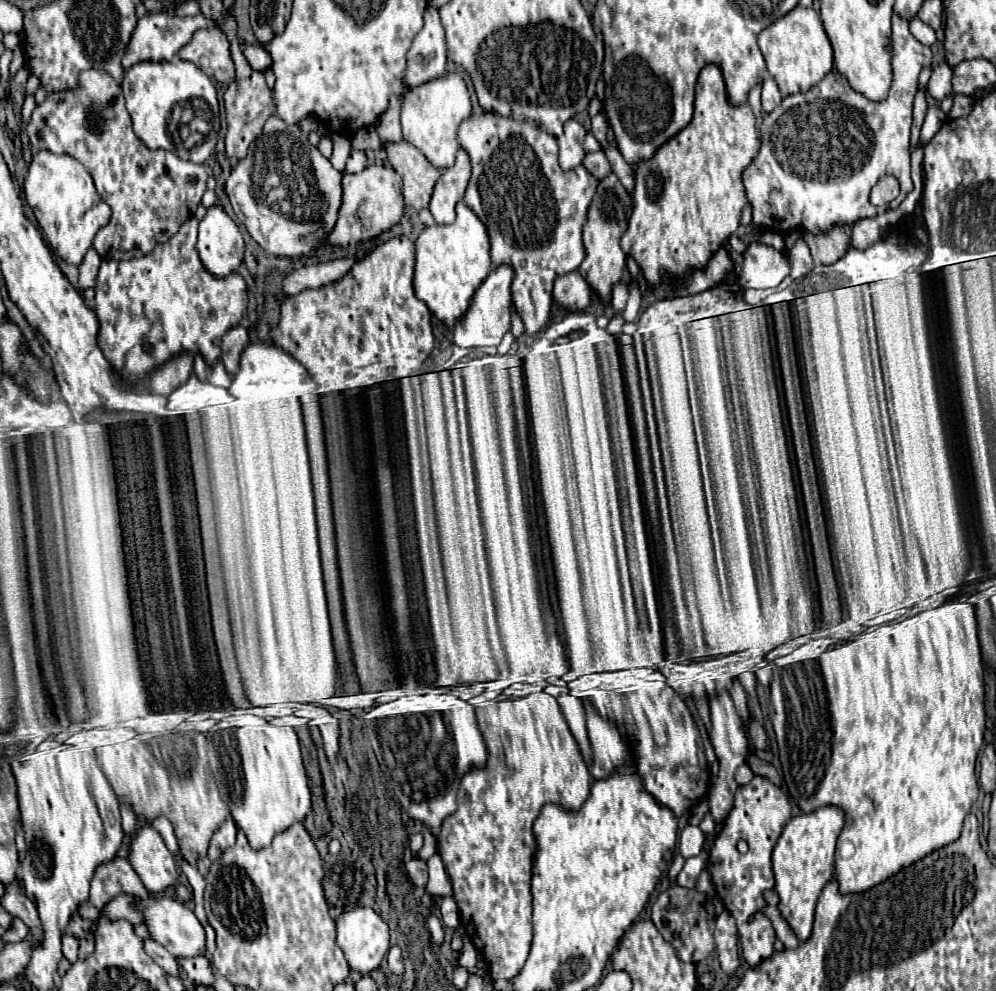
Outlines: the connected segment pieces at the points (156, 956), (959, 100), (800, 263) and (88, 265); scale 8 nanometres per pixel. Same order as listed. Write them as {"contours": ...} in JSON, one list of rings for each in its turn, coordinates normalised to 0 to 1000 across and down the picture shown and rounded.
{"contours":[[[[145,948],[145,958],[147,958],[147,962],[153,966],[153,970],[159,972],[161,976],[167,972],[169,978],[173,978],[173,976],[179,978],[179,974],[177,974],[177,966],[171,964],[171,962],[169,962],[163,954],[159,954],[155,948]]],[[[958,96],[958,106],[956,106],[956,112],[954,112],[954,118],[956,118],[956,120],[960,120],[960,118],[972,118],[976,106],[978,106],[976,98]]],[[[803,241],[797,245],[797,249],[793,251],[793,261],[795,261],[795,282],[807,280],[809,275],[815,273],[815,259],[813,259],[813,251],[809,251],[809,245]]],[[[94,249],[88,251],[88,255],[84,257],[82,265],[78,267],[80,271],[80,280],[78,280],[78,288],[80,292],[88,292],[88,290],[94,290],[96,288],[96,280],[98,280],[98,269],[100,269],[100,259],[96,255]]]]}

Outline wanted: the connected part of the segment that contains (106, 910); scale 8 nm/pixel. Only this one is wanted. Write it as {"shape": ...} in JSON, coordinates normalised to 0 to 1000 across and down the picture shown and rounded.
{"shape":[[[120,901],[114,907],[110,907],[102,917],[100,925],[106,925],[108,929],[120,929],[127,927],[131,931],[143,931],[143,921],[137,915],[137,907],[129,901]]]}

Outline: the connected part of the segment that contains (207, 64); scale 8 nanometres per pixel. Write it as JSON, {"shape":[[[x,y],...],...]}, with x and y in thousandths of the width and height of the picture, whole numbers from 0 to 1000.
{"shape":[[[219,27],[199,29],[191,43],[179,55],[199,66],[211,80],[215,78],[215,82],[231,84],[235,80],[231,43]]]}

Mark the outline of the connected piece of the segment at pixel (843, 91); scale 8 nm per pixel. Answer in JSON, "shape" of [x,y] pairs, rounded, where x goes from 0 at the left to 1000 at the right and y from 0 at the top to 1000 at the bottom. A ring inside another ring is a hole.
{"shape":[[[902,15],[896,17],[896,68],[898,82],[890,102],[878,104],[867,96],[853,90],[851,82],[843,78],[839,72],[831,74],[821,86],[811,90],[809,94],[791,96],[785,104],[771,116],[767,116],[763,136],[765,148],[759,160],[747,173],[747,189],[751,203],[755,207],[755,227],[759,231],[775,231],[783,235],[791,235],[805,231],[811,235],[831,235],[837,227],[851,225],[857,227],[861,221],[880,219],[892,211],[900,211],[904,203],[914,195],[914,126],[916,126],[916,104],[922,90],[922,76],[928,68],[936,64],[936,51],[932,45],[926,45],[912,27],[910,19]],[[888,177],[898,177],[904,185],[902,199],[888,207],[878,209],[873,205],[873,191]]]}

